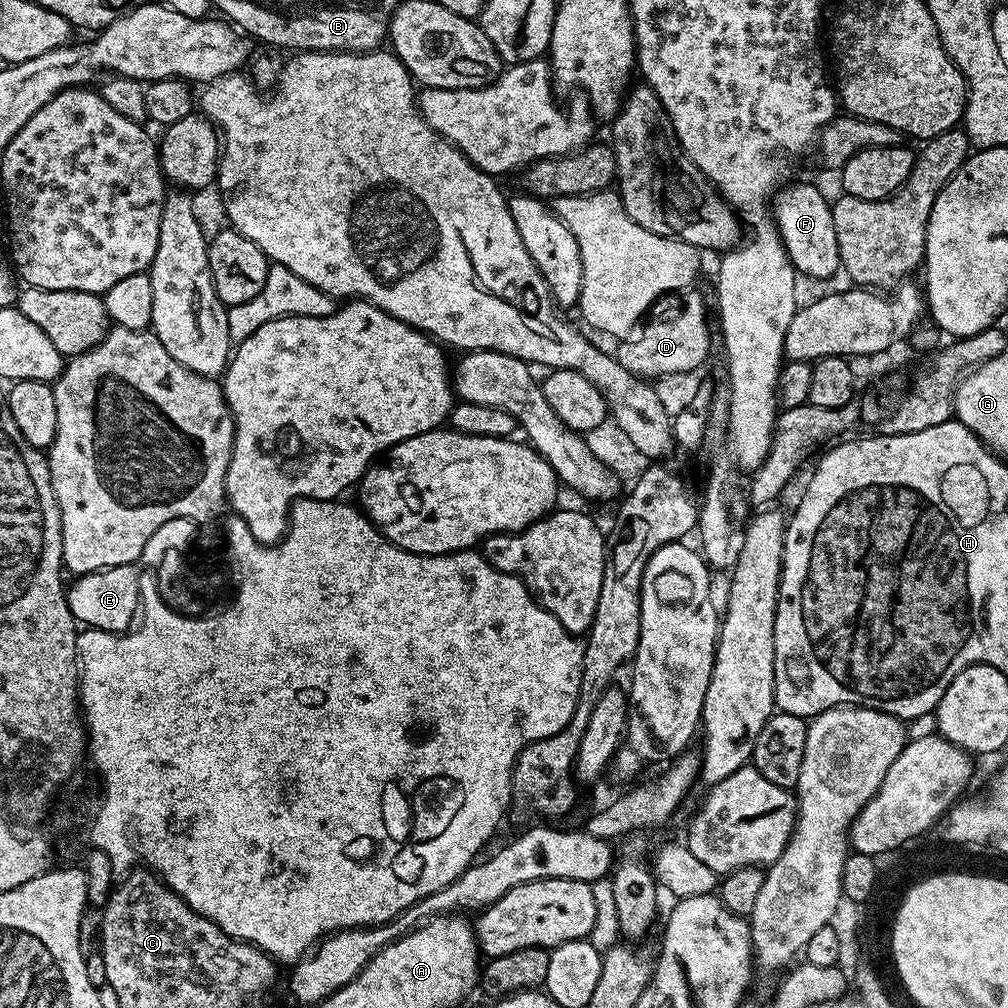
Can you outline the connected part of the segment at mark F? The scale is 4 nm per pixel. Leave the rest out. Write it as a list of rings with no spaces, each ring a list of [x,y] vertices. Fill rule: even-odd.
[[[791,184],[781,187],[774,197],[770,208],[774,227],[792,259],[792,267],[801,277],[828,280],[835,272],[841,271],[838,238],[829,197],[824,197],[812,184]]]

